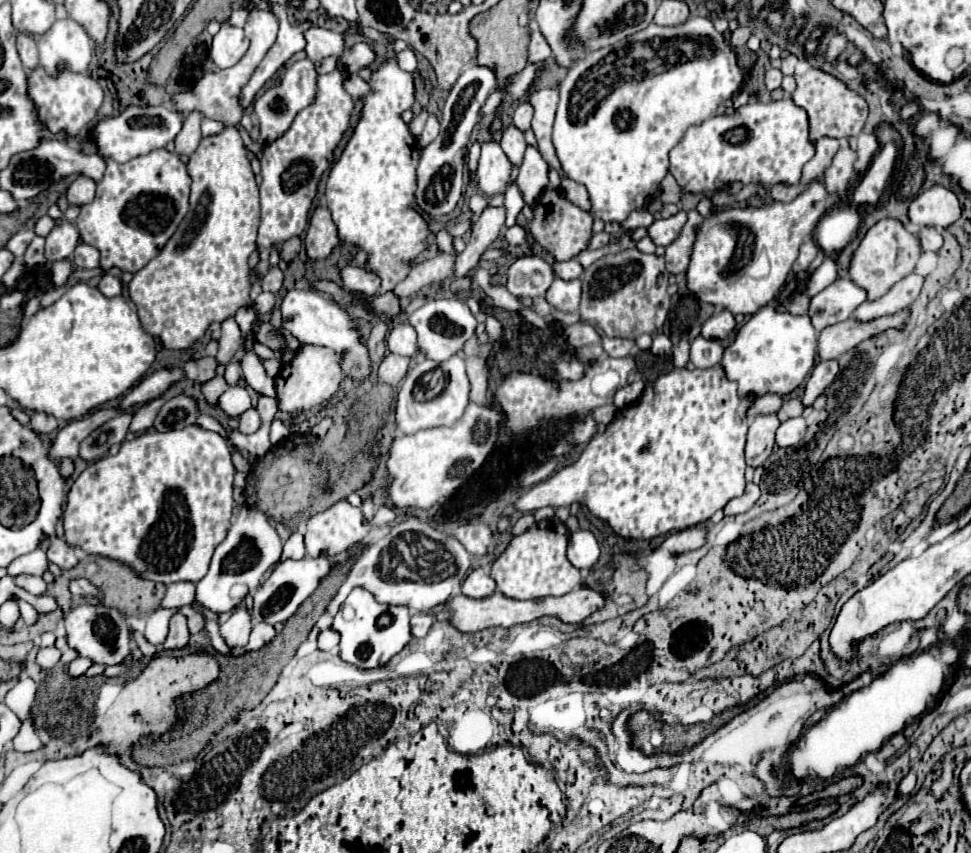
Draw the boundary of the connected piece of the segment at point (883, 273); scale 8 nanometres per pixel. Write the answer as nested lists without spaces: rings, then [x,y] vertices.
[[[885,217],[877,221],[863,237],[859,249],[853,255],[849,275],[859,287],[863,287],[869,293],[869,301],[875,301],[915,269],[921,253],[921,241],[917,233],[909,231],[899,219]]]

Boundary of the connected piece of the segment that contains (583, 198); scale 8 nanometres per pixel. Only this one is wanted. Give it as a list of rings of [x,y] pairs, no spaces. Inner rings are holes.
[[[561,173],[561,191],[563,191],[563,195],[569,199],[569,201],[573,201],[577,207],[581,207],[581,209],[587,209],[589,211],[589,195],[587,195],[587,189],[583,187],[583,185],[579,185],[579,183],[575,183],[575,181],[571,181],[565,173]]]

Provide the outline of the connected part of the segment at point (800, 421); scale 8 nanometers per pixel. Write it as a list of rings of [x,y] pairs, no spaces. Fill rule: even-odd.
[[[803,417],[787,419],[777,429],[777,445],[779,447],[793,447],[805,437],[805,433],[807,433],[807,423]]]

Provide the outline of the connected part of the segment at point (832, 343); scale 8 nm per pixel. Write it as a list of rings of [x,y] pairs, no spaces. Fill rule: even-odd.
[[[901,309],[889,317],[877,317],[873,321],[857,321],[855,317],[851,317],[837,325],[831,325],[819,333],[819,345],[817,345],[819,357],[823,361],[839,359],[843,353],[851,351],[861,341],[885,333],[887,329],[905,329],[909,315],[911,315],[909,309]]]

